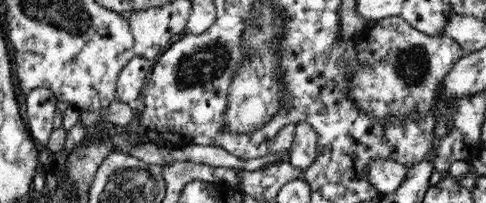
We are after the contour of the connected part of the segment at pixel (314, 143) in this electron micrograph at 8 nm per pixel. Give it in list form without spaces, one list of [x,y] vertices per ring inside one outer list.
[[[304,121],[296,123],[295,136],[286,153],[289,162],[297,167],[305,169],[315,162],[318,152],[318,136],[312,126]]]

